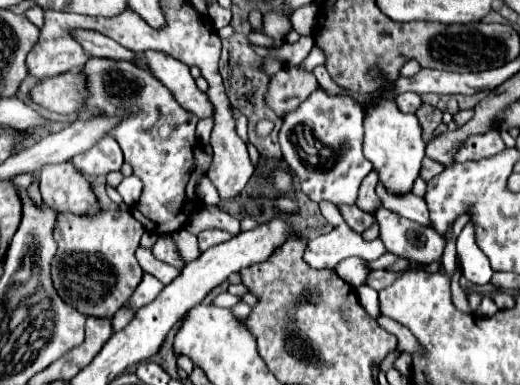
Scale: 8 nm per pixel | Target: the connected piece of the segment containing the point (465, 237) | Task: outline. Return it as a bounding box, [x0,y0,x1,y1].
[457,222,493,286]

